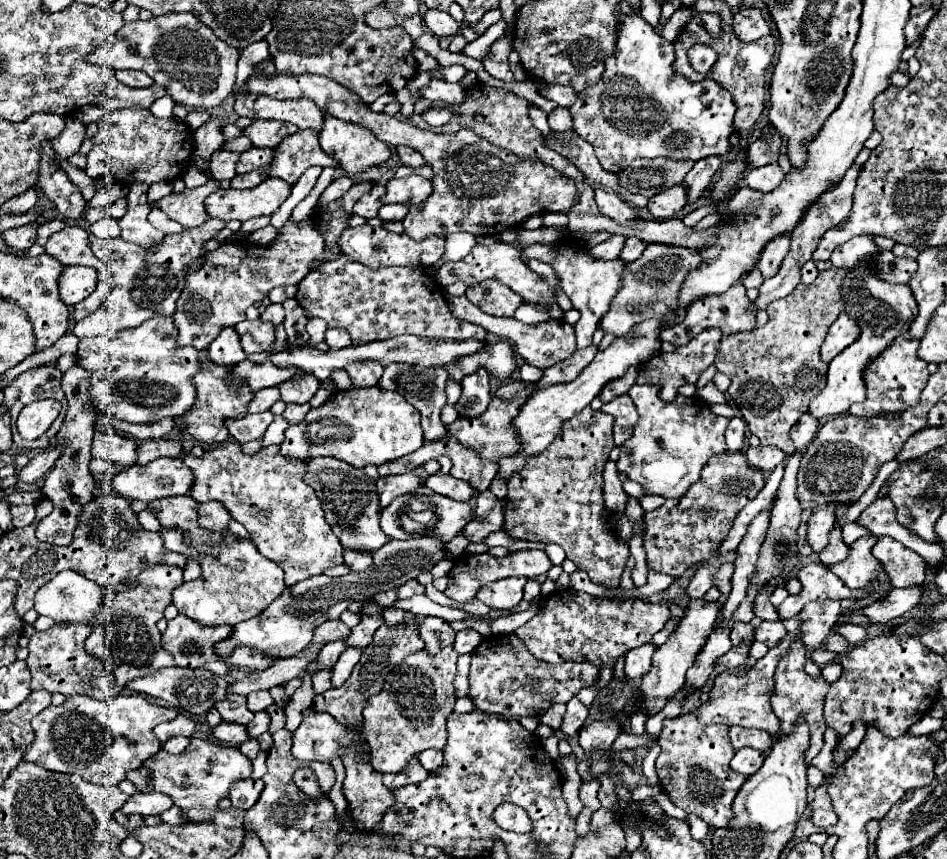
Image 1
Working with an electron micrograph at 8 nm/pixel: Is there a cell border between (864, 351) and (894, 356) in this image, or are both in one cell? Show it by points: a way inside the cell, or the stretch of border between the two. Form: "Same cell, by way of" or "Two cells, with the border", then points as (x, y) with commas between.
Two cells, with the border (867, 392), (864, 376), (870, 362), (877, 359), (885, 349), (888, 349), (897, 340), (897, 337), (901, 336), (901, 333), (909, 332)

